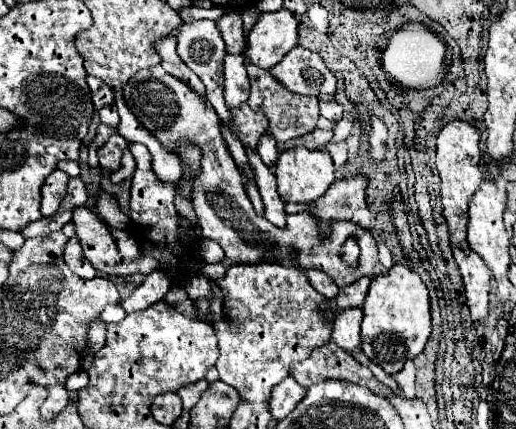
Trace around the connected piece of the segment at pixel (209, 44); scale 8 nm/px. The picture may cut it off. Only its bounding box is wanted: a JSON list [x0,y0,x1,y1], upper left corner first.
[177,19,231,123]

